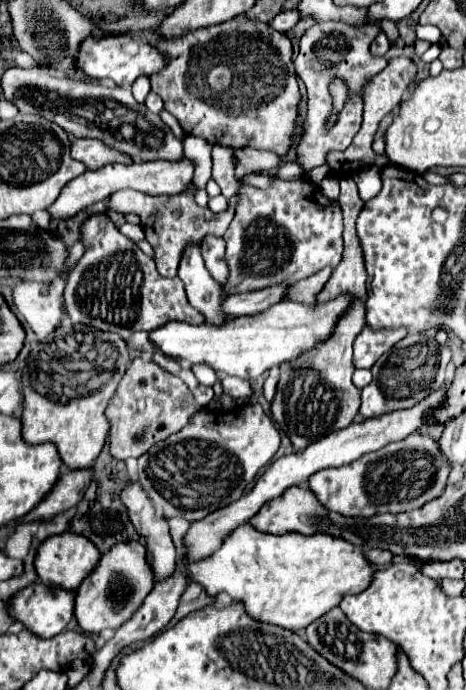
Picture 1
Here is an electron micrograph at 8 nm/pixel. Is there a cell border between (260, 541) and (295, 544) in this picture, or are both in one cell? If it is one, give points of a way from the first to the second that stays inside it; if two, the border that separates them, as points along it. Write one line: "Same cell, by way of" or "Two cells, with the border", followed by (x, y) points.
Same cell, by way of (278, 551)

